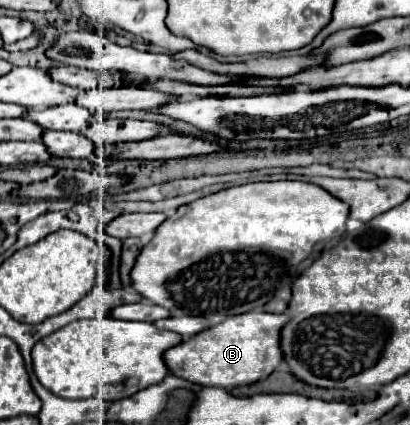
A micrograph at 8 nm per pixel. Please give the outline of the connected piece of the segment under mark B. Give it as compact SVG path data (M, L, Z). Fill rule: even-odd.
M260 311L228 317L224 323L214 325L194 335L192 339L168 349L164 353L164 361L170 373L204 387L232 389L240 385L252 385L256 381L266 379L284 361L280 333L288 321L290 321L288 313L274 315Z

